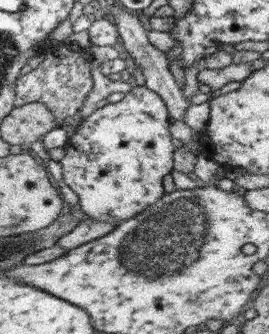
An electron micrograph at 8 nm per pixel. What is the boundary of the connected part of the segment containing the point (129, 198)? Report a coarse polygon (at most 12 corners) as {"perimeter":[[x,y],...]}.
{"perimeter":[[145,86],[64,144],[81,217],[119,225],[165,195],[176,151]]}

